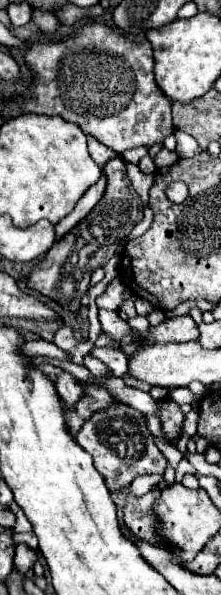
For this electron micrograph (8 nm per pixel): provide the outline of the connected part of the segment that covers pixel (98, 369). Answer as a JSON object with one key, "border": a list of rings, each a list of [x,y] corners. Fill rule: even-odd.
{"border":[[[85,356],[83,358],[83,364],[91,370],[91,374],[95,374],[95,376],[109,376],[109,368],[101,362],[101,360],[97,360],[97,358],[93,358],[93,356]]]}

